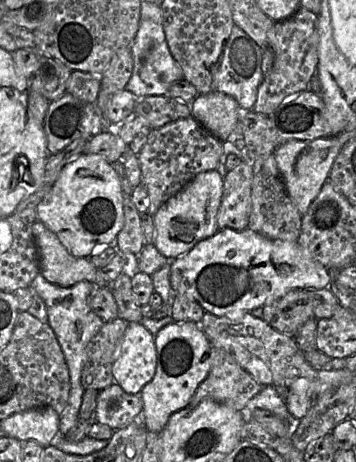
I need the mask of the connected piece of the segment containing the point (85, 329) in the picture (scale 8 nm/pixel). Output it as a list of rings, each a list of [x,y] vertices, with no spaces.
[[[41,273],[34,278],[29,287],[45,302],[48,315],[47,323],[57,337],[69,369],[70,397],[66,409],[60,416],[59,425],[63,435],[66,435],[79,420],[79,410],[85,392],[81,383],[81,374],[85,363],[86,347],[105,323],[90,309],[88,304],[88,297],[94,287],[95,285],[89,281],[81,281],[71,287],[61,287],[47,281]]]

